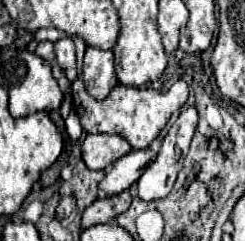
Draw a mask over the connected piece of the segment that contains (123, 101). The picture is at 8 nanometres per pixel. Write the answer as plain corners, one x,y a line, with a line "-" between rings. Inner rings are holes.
78,76
78,80
72,84
72,104
74,104
74,112
80,116
82,128
86,132
118,134
128,140
132,150
144,150
152,144
152,140
166,126
170,114
184,106
186,92
188,92
188,84
184,80
178,80
176,84
172,84
172,88
168,92
158,92
152,88
138,90
138,88
126,88
126,86
118,84
106,100
98,102
94,98
88,98
88,92
82,84
82,76

